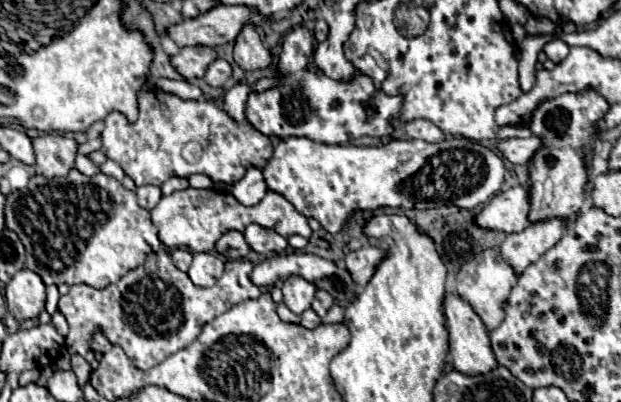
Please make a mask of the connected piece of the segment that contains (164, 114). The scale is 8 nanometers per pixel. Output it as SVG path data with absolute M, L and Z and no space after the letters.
M146 82L138 104L140 116L136 122L128 122L121 113L111 112L104 119L106 128L102 130L102 152L120 164L136 186L162 186L170 176L188 178L196 172L210 176L214 182L234 184L244 176L248 166L264 168L272 156L270 138L252 130L248 122L238 124L214 102L182 100Z

